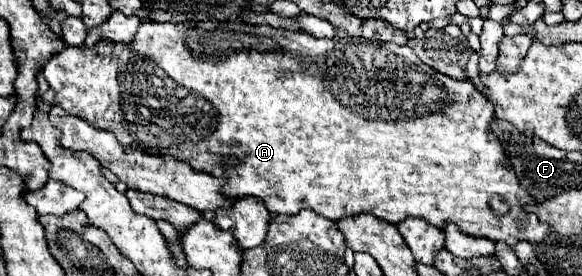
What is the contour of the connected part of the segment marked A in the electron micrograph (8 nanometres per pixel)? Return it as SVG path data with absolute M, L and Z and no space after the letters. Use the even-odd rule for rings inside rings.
M152 21L152 23L142 23L134 39L126 45L114 43L110 39L104 39L94 47L66 45L64 51L58 53L58 57L52 57L48 61L48 65L42 69L42 75L48 81L48 91L40 95L42 101L62 107L68 115L80 117L96 129L114 133L124 149L138 149L156 157L164 157L168 153L180 161L186 161L194 171L204 171L210 173L212 177L226 177L226 185L220 189L224 197L258 195L272 215L294 215L300 209L312 209L314 213L330 221L338 221L344 215L372 213L374 217L394 225L404 221L404 217L412 215L412 217L422 217L434 227L454 223L466 235L486 237L490 241L504 241L510 247L514 247L518 241L524 239L530 243L538 243L544 239L544 235L552 231L548 225L538 223L536 215L524 211L524 205L532 203L534 199L520 189L520 181L516 173L512 173L512 167L508 165L508 157L504 155L502 145L488 131L494 117L494 105L484 95L480 95L470 81L456 81L444 77L442 73L436 73L432 67L424 65L422 61L416 61L416 57L406 45L352 39L348 35L316 39L308 33L274 29L270 25L254 27L236 21L188 21L188 23ZM230 159L234 161L231 167L228 165ZM494 195L500 195L510 203L510 209L504 217L498 217L490 207L490 199Z

